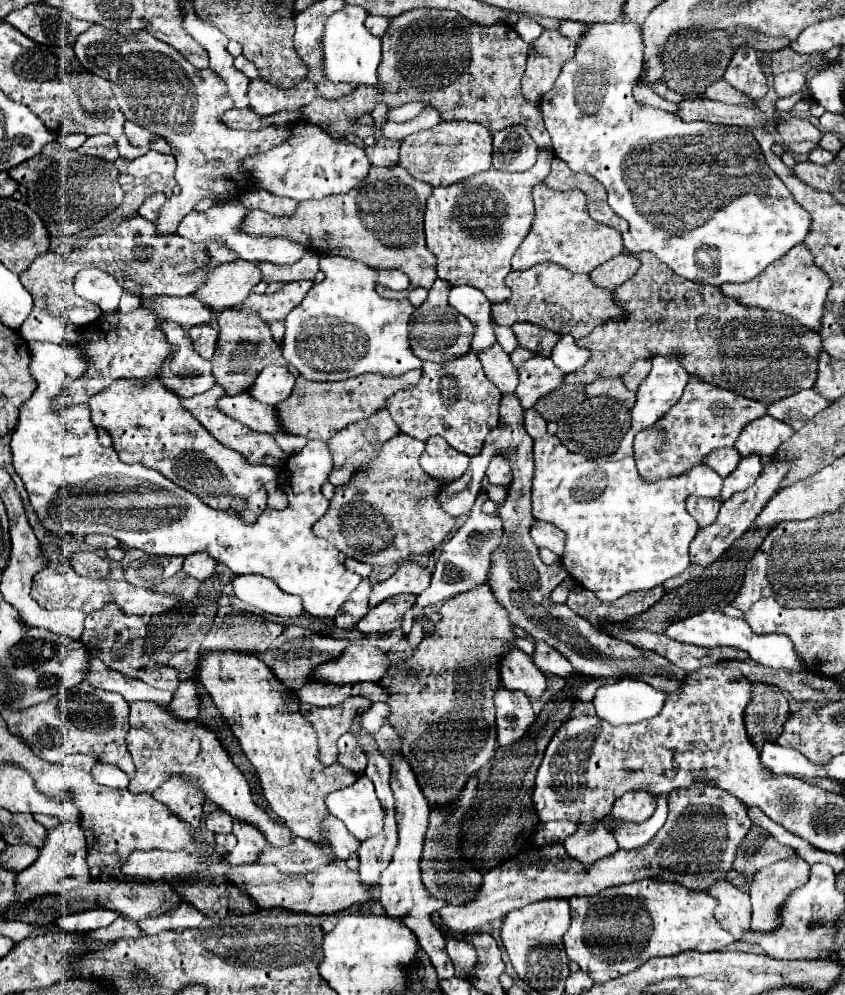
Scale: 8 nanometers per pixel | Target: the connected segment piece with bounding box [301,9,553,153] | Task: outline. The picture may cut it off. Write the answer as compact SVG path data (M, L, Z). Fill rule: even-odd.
M411 9L389 21L387 35L383 37L383 61L377 71L379 83L375 87L361 85L353 93L337 101L313 99L313 103L303 107L301 113L303 113L303 119L307 119L313 125L323 127L331 137L355 135L359 139L367 139L375 135L375 129L371 125L359 125L357 119L361 115L371 113L377 103L385 103L387 107L399 107L409 101L423 101L425 105L437 109L443 121L459 121L459 119L477 121L489 131L507 129L511 125L523 125L539 149L553 153L553 145L551 145L549 133L545 131L539 105L525 101L521 95L519 81L525 73L527 51L529 51L529 45L519 37L519 33L515 33L511 25L503 21L497 21L493 25L481 25L481 23L473 23L465 19L457 11Z

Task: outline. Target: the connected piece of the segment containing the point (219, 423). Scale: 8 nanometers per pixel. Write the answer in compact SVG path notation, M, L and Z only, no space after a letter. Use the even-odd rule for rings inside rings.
M213 387L209 389L205 395L197 395L197 397L189 397L189 399L183 399L181 405L183 409L187 409L213 437L219 439L221 445L225 445L227 449L233 449L233 451L239 451L249 463L263 463L263 465L275 465L275 467L281 467L287 463L287 455L279 449L279 445L275 443L273 435L269 433L257 433L257 431L249 431L249 427L245 427L243 423L237 423L233 419L229 419L227 415L221 415L215 407L217 399L225 397L225 391L221 391L219 387Z

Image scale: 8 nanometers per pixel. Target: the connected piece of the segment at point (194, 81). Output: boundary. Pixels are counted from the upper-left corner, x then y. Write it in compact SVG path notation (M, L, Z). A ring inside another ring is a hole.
M93 25L89 31L81 33L77 43L73 45L77 59L81 65L89 71L95 73L103 79L107 79L115 87L115 99L119 103L121 113L141 125L143 129L161 135L173 149L173 155L177 159L177 171L175 171L175 181L181 187L179 195L169 197L163 207L159 209L159 215L155 219L155 231L157 235L175 235L181 219L193 209L193 205L201 199L219 199L219 201L229 201L235 197L241 197L245 191L251 189L251 179L241 171L239 161L245 155L253 155L255 151L267 151L273 149L275 145L283 143L285 139L291 137L291 127L267 127L261 131L233 131L223 125L221 114L233 108L233 100L227 91L225 83L211 73L209 69L197 69L187 63L187 59L177 53L173 47L165 45L163 41L155 39L149 33L137 33L133 37L119 37L119 33L103 27L103 25Z

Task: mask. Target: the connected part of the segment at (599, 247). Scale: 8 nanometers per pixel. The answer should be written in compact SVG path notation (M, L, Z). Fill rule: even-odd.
M537 183L533 187L533 201L535 221L529 235L523 239L523 243L511 259L513 269L523 271L535 263L551 261L565 267L571 273L589 273L605 261L613 259L615 255L623 253L625 247L621 243L621 233L589 217L583 191L553 191L545 183Z

